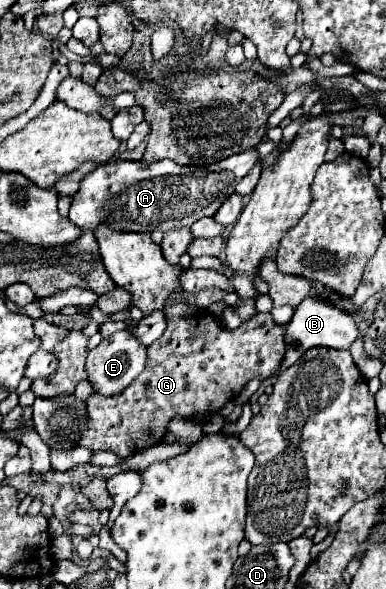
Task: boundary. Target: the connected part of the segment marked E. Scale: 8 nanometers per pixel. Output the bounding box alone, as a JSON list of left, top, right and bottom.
[87,330,145,396]

